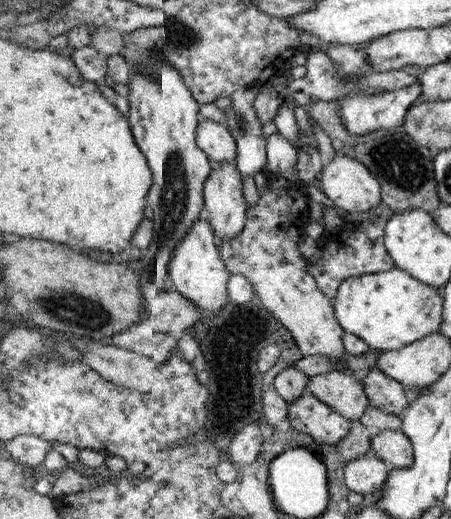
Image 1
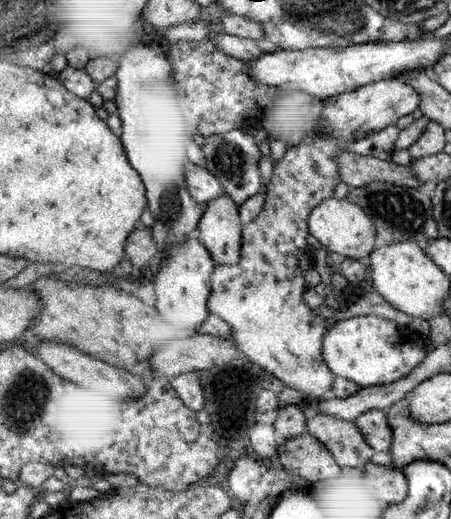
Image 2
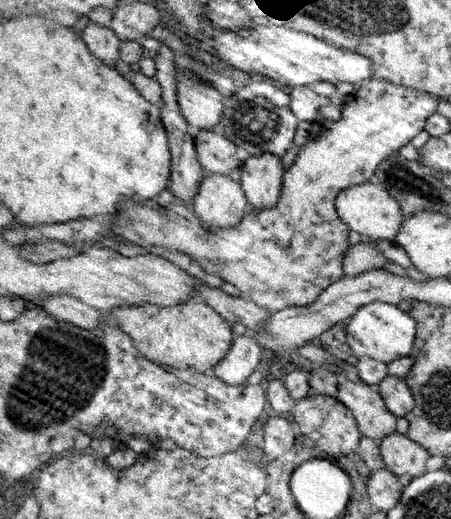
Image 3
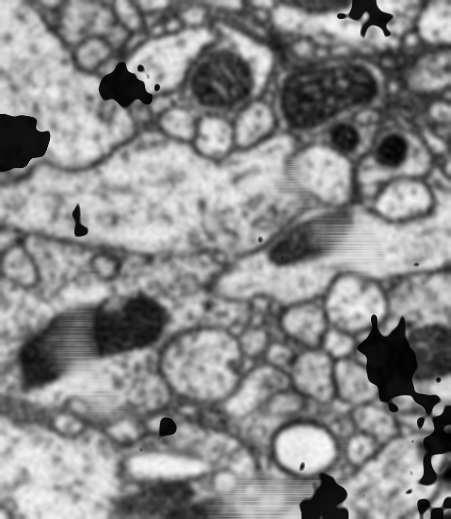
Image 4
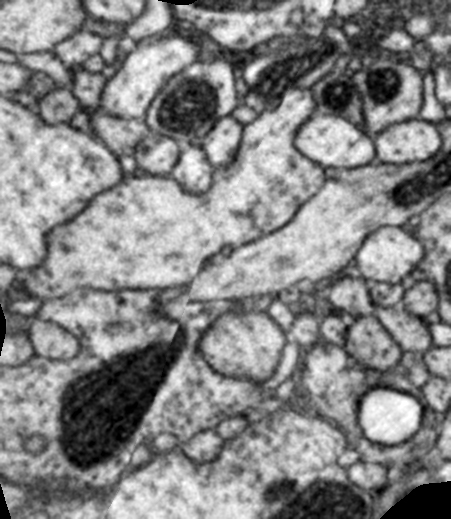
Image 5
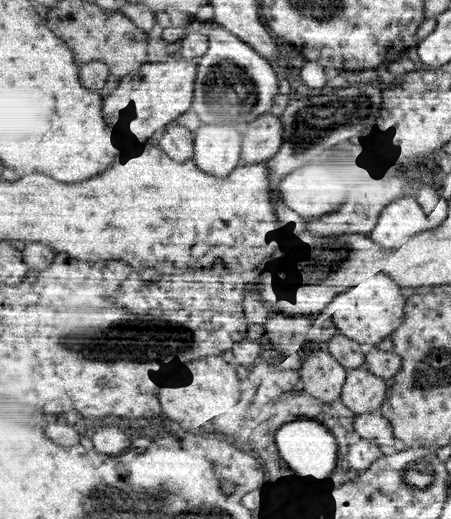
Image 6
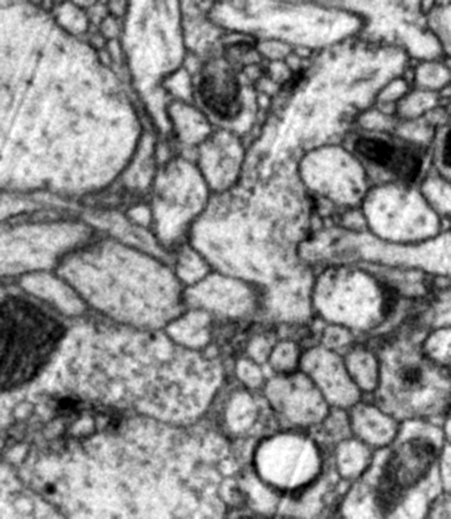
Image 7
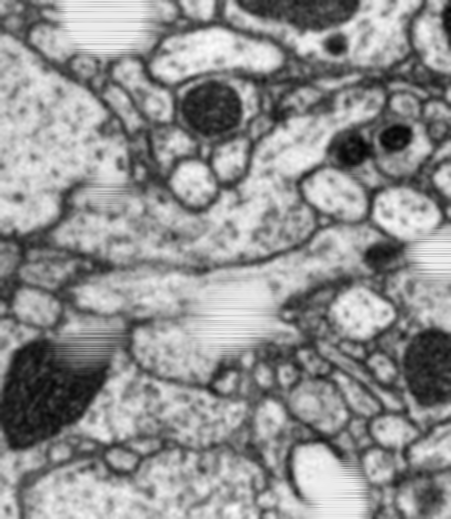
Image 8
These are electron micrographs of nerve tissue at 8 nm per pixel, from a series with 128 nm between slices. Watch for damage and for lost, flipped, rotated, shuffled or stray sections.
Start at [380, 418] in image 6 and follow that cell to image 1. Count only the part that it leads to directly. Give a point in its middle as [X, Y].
[393, 447]

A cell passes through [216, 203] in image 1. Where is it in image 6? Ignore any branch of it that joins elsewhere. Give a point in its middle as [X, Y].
[264, 138]

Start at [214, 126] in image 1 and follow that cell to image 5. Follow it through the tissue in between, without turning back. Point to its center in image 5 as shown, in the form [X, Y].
[157, 154]

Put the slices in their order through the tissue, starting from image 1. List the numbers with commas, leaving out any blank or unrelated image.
1, 2, 7, 3, 8, 5, 4, 6

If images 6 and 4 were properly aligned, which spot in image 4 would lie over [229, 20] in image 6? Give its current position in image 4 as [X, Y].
[223, 0]

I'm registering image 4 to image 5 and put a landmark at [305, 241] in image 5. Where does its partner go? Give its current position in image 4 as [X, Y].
[278, 268]

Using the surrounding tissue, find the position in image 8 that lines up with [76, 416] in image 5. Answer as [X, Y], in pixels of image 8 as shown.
[30, 376]

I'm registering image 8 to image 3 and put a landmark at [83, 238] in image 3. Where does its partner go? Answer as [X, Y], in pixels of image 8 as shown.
[57, 250]

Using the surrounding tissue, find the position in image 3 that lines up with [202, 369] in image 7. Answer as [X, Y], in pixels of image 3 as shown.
[236, 404]

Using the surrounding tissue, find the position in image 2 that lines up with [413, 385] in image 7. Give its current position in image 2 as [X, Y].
[421, 435]

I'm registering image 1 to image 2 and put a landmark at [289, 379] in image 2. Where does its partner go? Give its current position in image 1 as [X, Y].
[294, 331]

